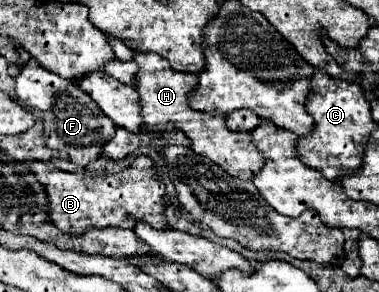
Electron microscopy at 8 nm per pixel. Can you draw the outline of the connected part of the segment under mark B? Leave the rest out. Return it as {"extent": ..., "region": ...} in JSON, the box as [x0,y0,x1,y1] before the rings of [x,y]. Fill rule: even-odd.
{"extent":[31,156,169,234],"region":[[[137,156],[133,166],[125,168],[123,172],[101,176],[91,174],[89,170],[83,172],[45,172],[37,162],[31,164],[31,170],[35,172],[37,180],[47,188],[49,196],[49,218],[51,222],[65,234],[85,234],[89,228],[107,228],[107,226],[119,226],[123,220],[133,218],[137,222],[147,222],[157,230],[167,230],[169,224],[165,220],[165,184],[161,182],[155,162],[147,156]]]}

